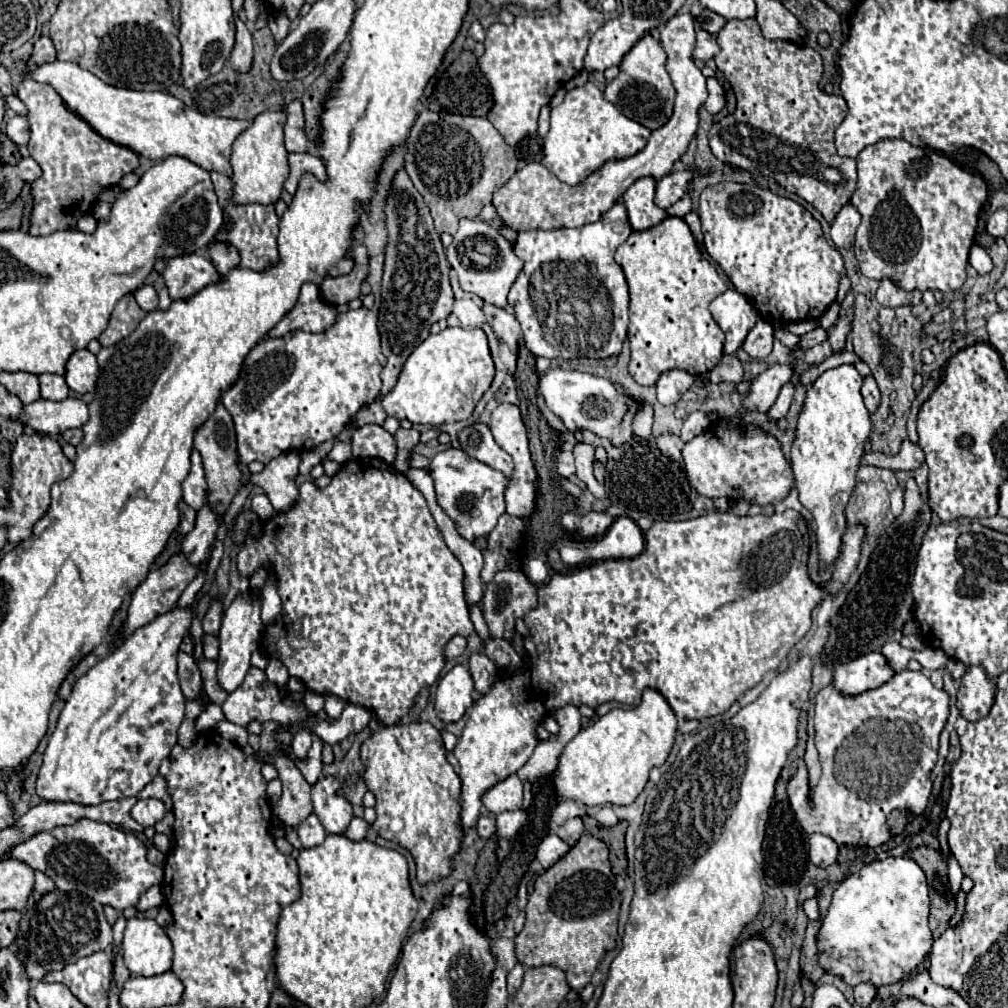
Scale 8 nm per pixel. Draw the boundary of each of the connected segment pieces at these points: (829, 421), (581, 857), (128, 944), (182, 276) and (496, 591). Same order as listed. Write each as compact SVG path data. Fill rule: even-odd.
M841 364L837 368L825 370L805 394L791 446L795 488L799 490L801 504L813 514L817 526L817 552L825 566L829 566L839 552L841 536L847 528L845 506L857 480L855 476L865 442L871 434L871 420L861 398L861 384L863 378L853 364Z
M581 834L577 844L551 868L547 868L535 880L535 890L525 906L525 926L515 938L515 952L521 964L533 966L557 966L567 974L567 982L573 990L581 992L607 950L615 948L617 918L621 910L621 894L615 888L615 876L609 866L609 848L589 834Z
M149 918L127 920L123 936L125 966L133 976L157 976L171 970L173 948L165 930Z
M199 254L171 258L167 262L163 278L165 278L171 300L191 298L205 286L221 282L221 276L215 270L215 266L211 264L211 260L207 260Z
M501 570L485 588L481 612L487 622L489 634L493 638L503 638L511 642L515 636L515 620L525 618L525 614L529 614L529 610L533 610L535 606L537 606L537 588L529 582L529 578L519 570Z

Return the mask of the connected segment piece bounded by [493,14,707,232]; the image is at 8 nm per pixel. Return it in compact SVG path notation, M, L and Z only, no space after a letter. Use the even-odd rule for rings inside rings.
M675 14L669 18L665 26L661 26L661 44L667 54L667 72L671 76L671 82L675 86L677 98L673 116L663 124L661 128L653 130L647 146L621 160L609 160L605 166L595 170L585 178L585 182L577 186L569 186L561 182L557 176L553 176L543 164L529 162L525 168L517 170L505 186L493 194L493 206L497 210L497 218L517 230L557 230L557 228L579 228L591 222L597 222L619 198L623 192L639 178L651 176L655 180L667 176L675 162L685 154L689 142L693 140L697 128L699 128L699 108L707 100L707 86L705 76L701 74L699 66L693 60L693 42L695 42L695 18L691 14Z

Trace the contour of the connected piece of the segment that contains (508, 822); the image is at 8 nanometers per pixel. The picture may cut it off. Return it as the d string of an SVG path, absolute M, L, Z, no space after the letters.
M519 810L519 812L503 812L497 816L497 836L499 840L505 840L505 838L513 838L519 828L525 824L525 812Z

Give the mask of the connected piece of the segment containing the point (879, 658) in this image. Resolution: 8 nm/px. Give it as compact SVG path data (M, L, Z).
M869 652L847 664L837 666L833 682L841 694L855 696L865 690L883 686L887 680L893 678L893 674L895 670L889 666L887 658L881 652Z

